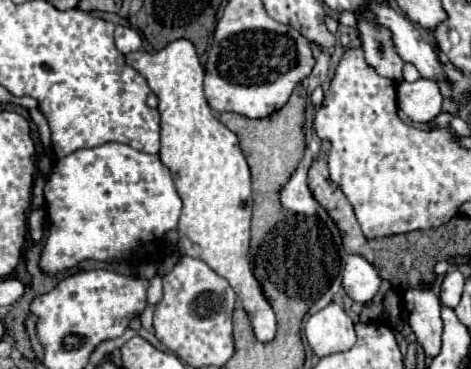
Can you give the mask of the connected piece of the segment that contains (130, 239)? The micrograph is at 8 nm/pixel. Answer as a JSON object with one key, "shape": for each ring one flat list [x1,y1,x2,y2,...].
{"shape":[[118,142,82,148,58,160,44,196,50,224,40,268,48,274,72,270,88,258,122,260,142,244,160,244,160,236,176,228,182,208,172,174,160,158]]}

